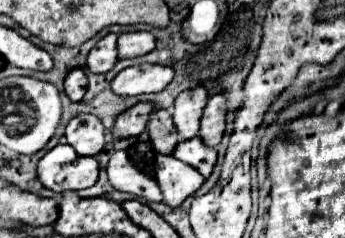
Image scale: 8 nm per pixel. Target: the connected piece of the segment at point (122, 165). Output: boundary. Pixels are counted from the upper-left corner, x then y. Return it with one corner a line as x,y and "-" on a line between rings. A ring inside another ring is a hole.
114,152
106,166
106,172
110,184
116,190
134,194
138,198
144,198
146,202
162,202
162,194
160,188
156,186
156,180
152,180
152,176
138,170
130,162
126,152

